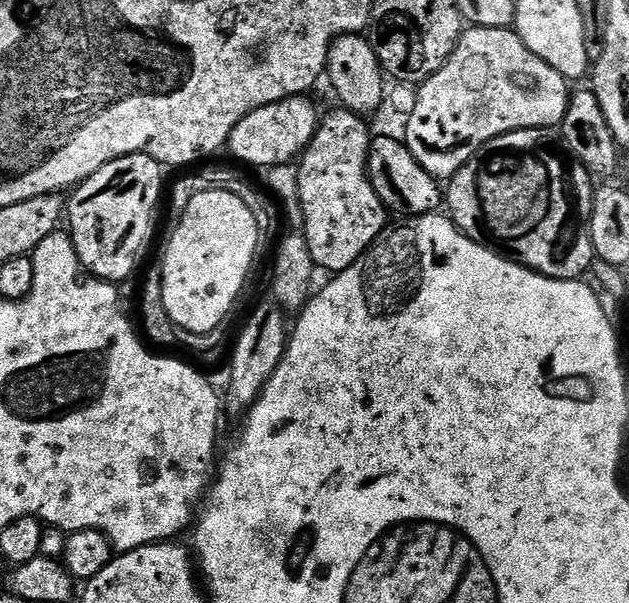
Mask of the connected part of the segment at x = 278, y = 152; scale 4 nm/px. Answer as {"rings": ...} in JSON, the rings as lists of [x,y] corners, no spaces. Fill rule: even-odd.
{"rings":[[[294,96],[281,102],[273,102],[269,106],[261,106],[253,110],[237,126],[233,126],[233,134],[227,139],[226,147],[243,164],[252,164],[255,168],[266,170],[282,164],[290,164],[302,157],[309,146],[313,134],[319,129],[321,112],[307,96]]]}

